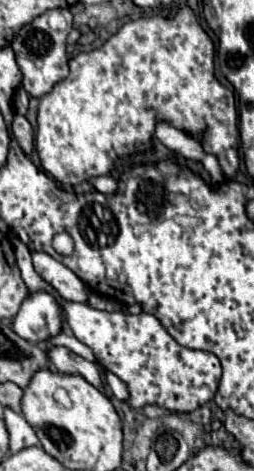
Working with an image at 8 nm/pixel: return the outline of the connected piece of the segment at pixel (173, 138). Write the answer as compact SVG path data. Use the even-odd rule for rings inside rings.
M162 122L156 126L156 138L166 146L170 148L172 152L188 158L188 160L194 160L194 162L202 162L204 158L204 150L202 150L202 144L192 138L190 134L182 132L182 130L176 130L174 126Z

